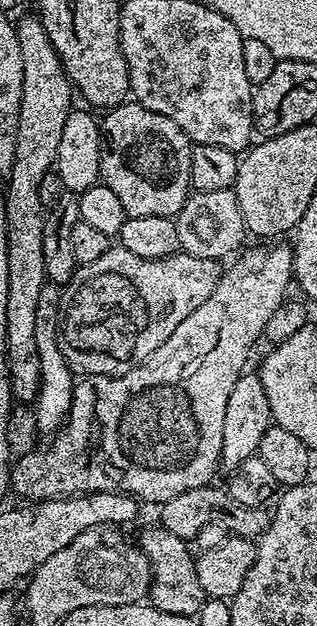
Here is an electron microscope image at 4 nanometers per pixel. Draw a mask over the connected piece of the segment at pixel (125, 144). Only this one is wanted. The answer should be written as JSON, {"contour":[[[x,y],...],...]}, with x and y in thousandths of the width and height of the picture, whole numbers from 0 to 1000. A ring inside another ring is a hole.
{"contour":[[[385,165],[315,188],[315,288],[388,324],[397,342],[514,343],[555,348],[596,316],[603,297],[603,241],[609,232],[577,208],[527,184],[502,184],[429,165]]]}

